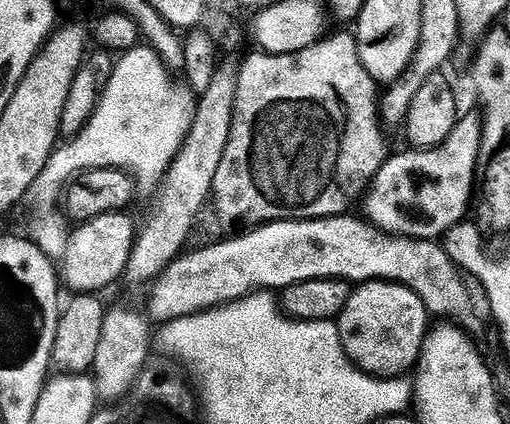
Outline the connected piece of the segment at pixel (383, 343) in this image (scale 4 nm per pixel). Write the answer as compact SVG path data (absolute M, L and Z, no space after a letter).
M389 280L359 283L351 291L344 310L336 318L342 349L346 351L354 367L361 368L367 376L405 377L411 371L412 356L406 353L410 340L406 337L402 316L422 316L425 312L428 312L428 305L404 284L391 284Z

